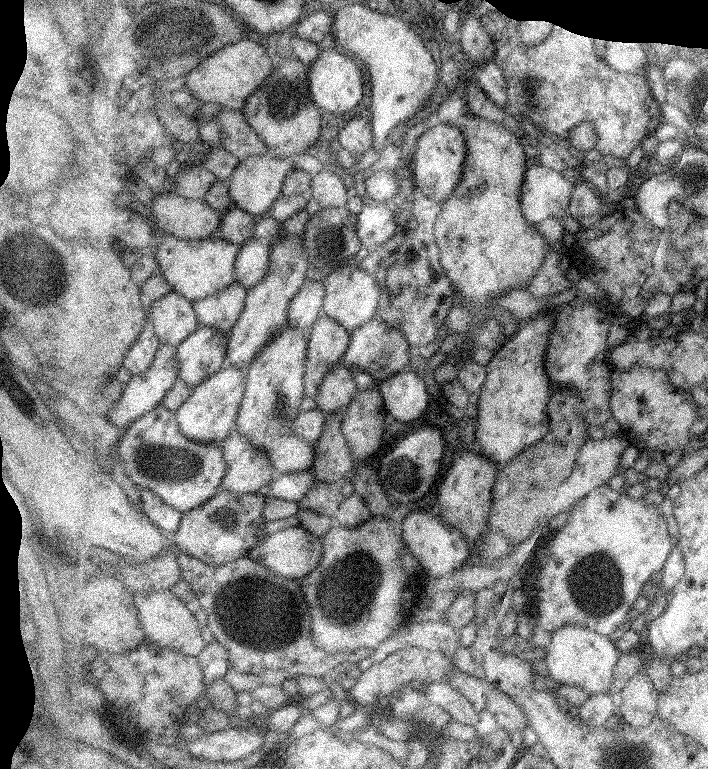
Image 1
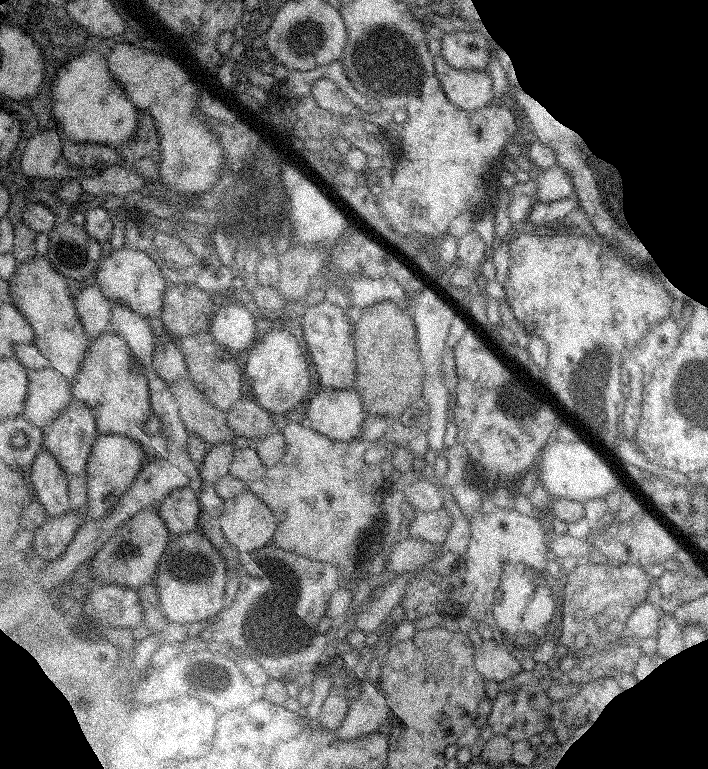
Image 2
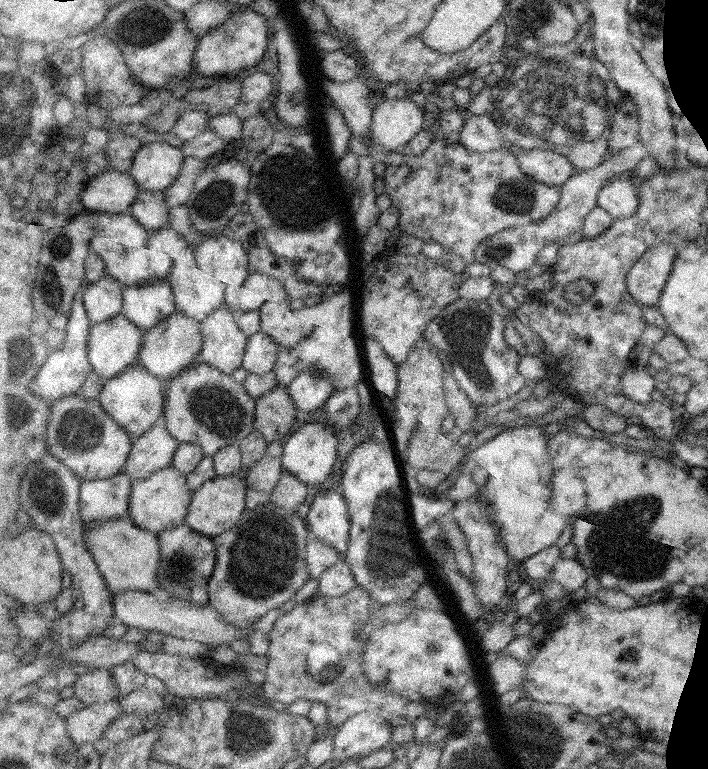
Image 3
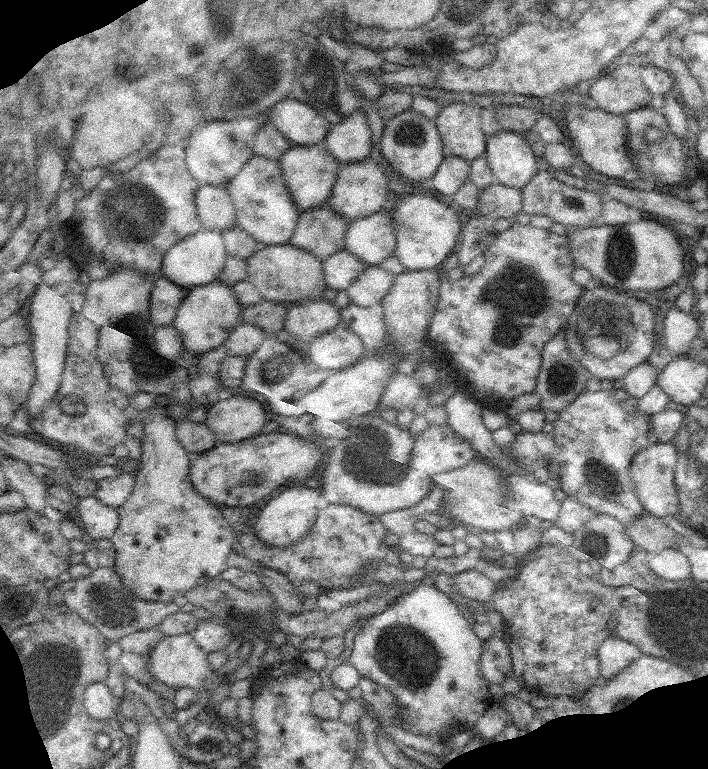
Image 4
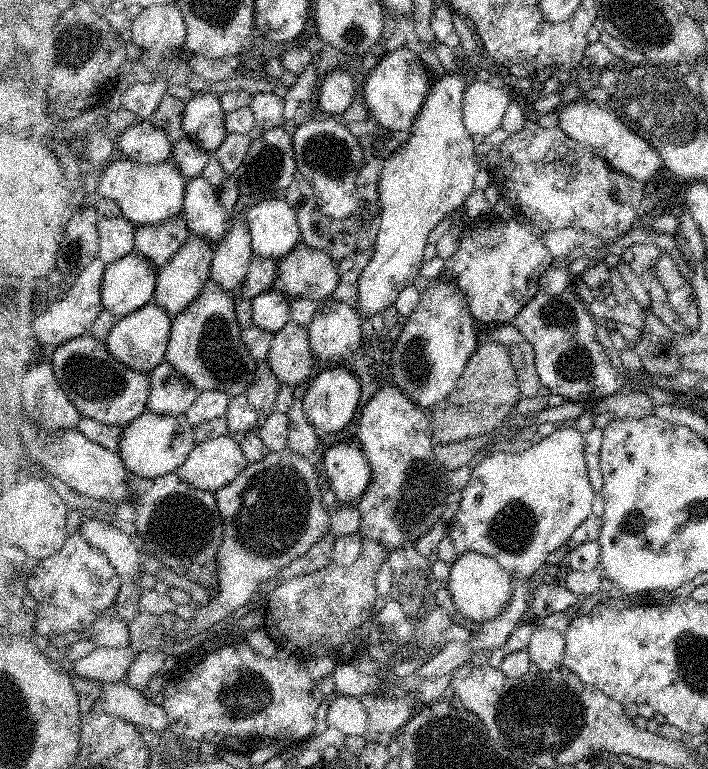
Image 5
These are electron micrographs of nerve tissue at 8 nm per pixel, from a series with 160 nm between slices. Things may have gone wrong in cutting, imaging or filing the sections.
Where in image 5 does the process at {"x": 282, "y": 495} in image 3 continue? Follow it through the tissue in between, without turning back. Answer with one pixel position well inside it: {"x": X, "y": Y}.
{"x": 304, "y": 438}

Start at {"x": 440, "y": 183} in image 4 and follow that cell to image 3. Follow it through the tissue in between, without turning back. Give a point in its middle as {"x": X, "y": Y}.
{"x": 150, "y": 210}

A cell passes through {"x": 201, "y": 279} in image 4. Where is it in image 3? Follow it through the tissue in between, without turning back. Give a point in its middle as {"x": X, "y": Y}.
{"x": 163, "y": 501}

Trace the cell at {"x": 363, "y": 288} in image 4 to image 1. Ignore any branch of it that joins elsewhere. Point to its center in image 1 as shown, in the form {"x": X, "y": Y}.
{"x": 339, "y": 388}

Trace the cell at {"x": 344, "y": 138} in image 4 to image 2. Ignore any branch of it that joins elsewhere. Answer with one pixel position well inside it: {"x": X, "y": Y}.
{"x": 18, "y": 440}

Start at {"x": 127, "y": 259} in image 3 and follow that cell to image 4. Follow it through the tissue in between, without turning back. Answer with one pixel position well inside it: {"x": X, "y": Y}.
{"x": 411, "y": 146}

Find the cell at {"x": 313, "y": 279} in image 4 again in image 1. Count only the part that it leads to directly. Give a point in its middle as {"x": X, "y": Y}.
{"x": 276, "y": 384}

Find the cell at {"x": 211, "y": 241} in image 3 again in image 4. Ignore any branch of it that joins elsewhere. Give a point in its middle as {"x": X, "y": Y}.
{"x": 427, "y": 230}

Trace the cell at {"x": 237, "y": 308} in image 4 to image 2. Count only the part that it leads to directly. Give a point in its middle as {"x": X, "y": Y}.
{"x": 248, "y": 522}

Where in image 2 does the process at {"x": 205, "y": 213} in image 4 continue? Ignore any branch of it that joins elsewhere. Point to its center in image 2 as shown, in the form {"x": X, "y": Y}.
{"x": 181, "y": 511}

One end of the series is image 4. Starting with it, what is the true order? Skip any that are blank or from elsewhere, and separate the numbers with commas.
4, 3, 5, 1, 2

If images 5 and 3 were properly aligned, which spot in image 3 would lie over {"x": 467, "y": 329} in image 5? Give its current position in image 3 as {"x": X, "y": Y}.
{"x": 387, "y": 349}

